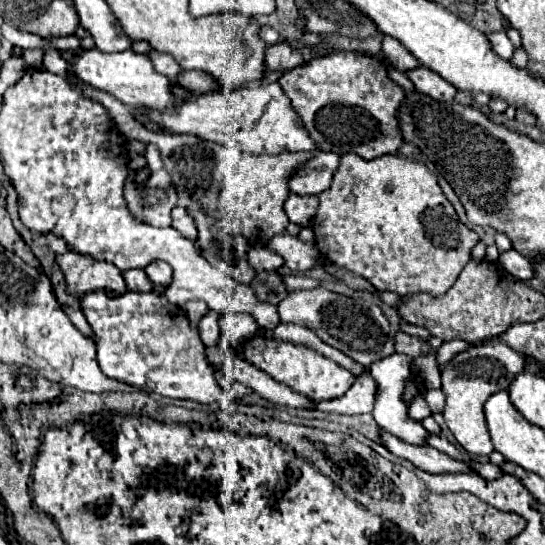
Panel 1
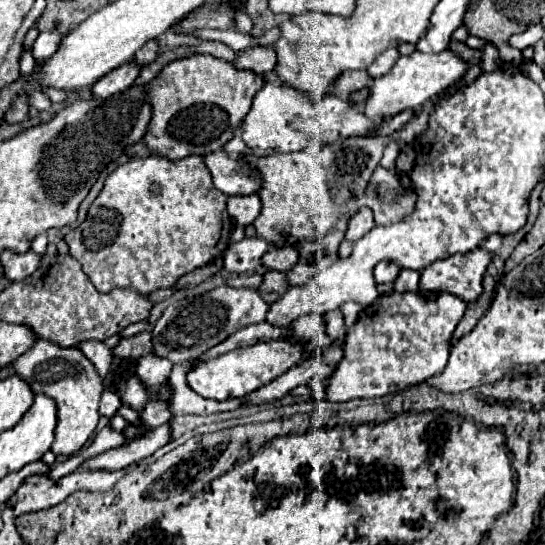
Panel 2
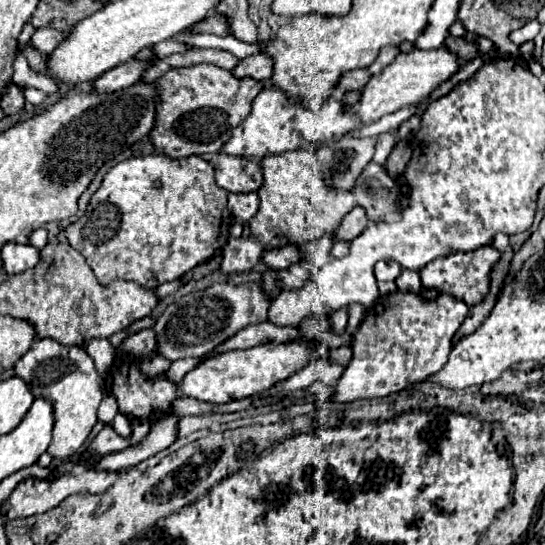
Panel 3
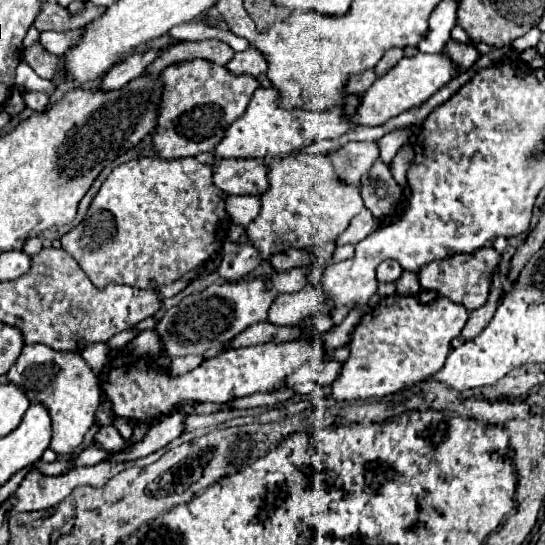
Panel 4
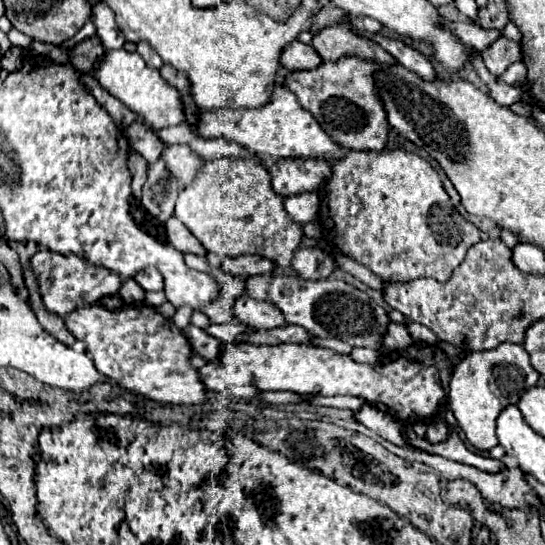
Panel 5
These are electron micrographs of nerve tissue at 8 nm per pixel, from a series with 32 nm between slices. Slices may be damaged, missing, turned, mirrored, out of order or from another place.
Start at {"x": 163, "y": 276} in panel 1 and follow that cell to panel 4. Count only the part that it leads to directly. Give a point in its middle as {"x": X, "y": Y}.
{"x": 388, "y": 271}

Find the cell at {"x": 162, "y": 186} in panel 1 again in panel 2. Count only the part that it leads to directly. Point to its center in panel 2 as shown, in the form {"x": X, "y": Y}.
{"x": 386, "y": 196}

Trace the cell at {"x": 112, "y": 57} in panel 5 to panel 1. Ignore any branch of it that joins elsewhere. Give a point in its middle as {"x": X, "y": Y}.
{"x": 128, "y": 77}

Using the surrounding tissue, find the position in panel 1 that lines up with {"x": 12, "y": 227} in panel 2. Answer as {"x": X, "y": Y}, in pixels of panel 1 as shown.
{"x": 532, "y": 227}

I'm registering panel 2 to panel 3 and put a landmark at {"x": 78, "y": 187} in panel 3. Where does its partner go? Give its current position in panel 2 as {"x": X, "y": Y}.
{"x": 78, "y": 194}

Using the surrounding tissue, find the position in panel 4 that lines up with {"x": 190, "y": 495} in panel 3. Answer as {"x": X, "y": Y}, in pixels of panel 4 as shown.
{"x": 188, "y": 492}

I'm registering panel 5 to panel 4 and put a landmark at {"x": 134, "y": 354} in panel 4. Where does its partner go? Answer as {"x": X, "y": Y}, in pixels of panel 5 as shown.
{"x": 413, "y": 349}

